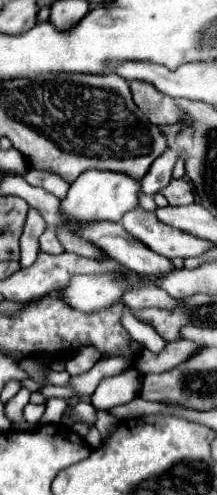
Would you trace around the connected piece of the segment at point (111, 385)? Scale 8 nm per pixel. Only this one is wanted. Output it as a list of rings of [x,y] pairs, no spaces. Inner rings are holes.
[[[128,369],[120,375],[102,379],[98,389],[90,397],[90,401],[96,409],[106,409],[108,411],[112,407],[130,403],[140,393],[140,387],[142,387],[140,373],[136,369]]]

